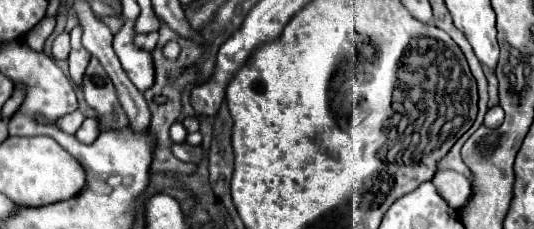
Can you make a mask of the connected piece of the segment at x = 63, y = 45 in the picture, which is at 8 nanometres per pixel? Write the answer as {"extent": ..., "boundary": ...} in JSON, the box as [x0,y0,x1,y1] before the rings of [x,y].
{"extent":[53,32,69,60],"boundary":[[[61,32],[55,42],[53,42],[53,58],[55,60],[65,60],[69,56],[69,32]]]}

